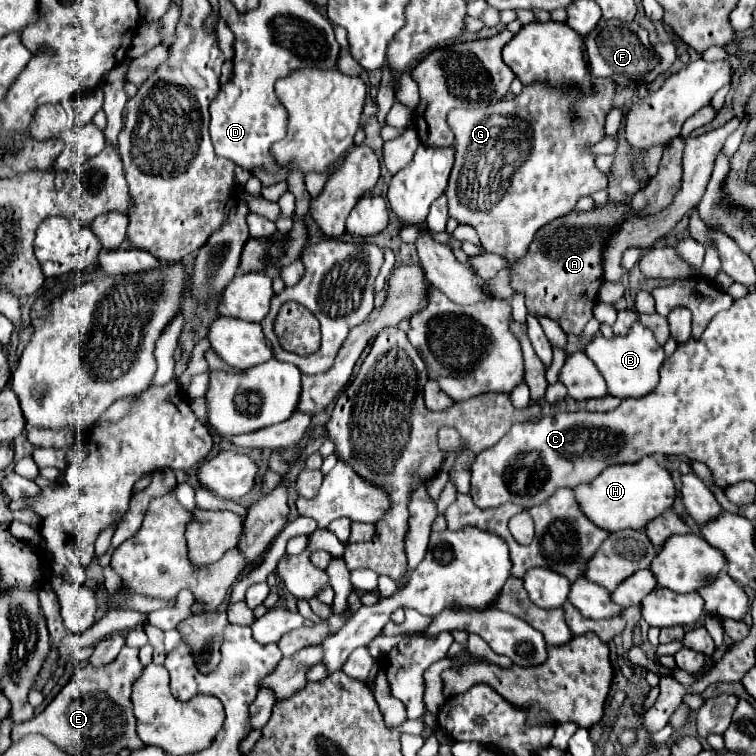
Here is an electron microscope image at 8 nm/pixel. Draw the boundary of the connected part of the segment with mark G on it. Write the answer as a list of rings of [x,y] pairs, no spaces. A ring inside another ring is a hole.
[[[593,80],[593,86],[591,86],[591,92],[583,92],[581,88],[577,88],[575,84],[567,84],[567,86],[551,86],[551,84],[525,84],[523,86],[523,92],[519,96],[513,96],[513,98],[505,98],[505,100],[499,100],[497,104],[489,106],[489,108],[465,108],[465,110],[451,110],[449,116],[447,116],[447,124],[449,128],[453,130],[455,134],[455,144],[453,144],[453,150],[455,150],[455,164],[453,164],[453,172],[449,176],[449,184],[447,184],[447,198],[449,198],[449,216],[457,218],[459,222],[463,224],[469,224],[477,230],[479,238],[481,238],[481,246],[487,250],[487,252],[493,252],[493,254],[499,254],[499,256],[505,256],[509,262],[515,262],[519,260],[521,256],[525,256],[527,252],[527,246],[531,244],[535,232],[549,224],[551,220],[559,218],[559,216],[565,216],[569,214],[571,210],[575,210],[575,204],[579,202],[579,198],[583,196],[591,196],[603,188],[607,188],[607,178],[595,168],[595,154],[589,150],[589,146],[597,144],[605,132],[603,132],[603,126],[605,126],[605,116],[609,114],[609,110],[613,108],[613,98],[615,98],[615,84],[613,80]]]

